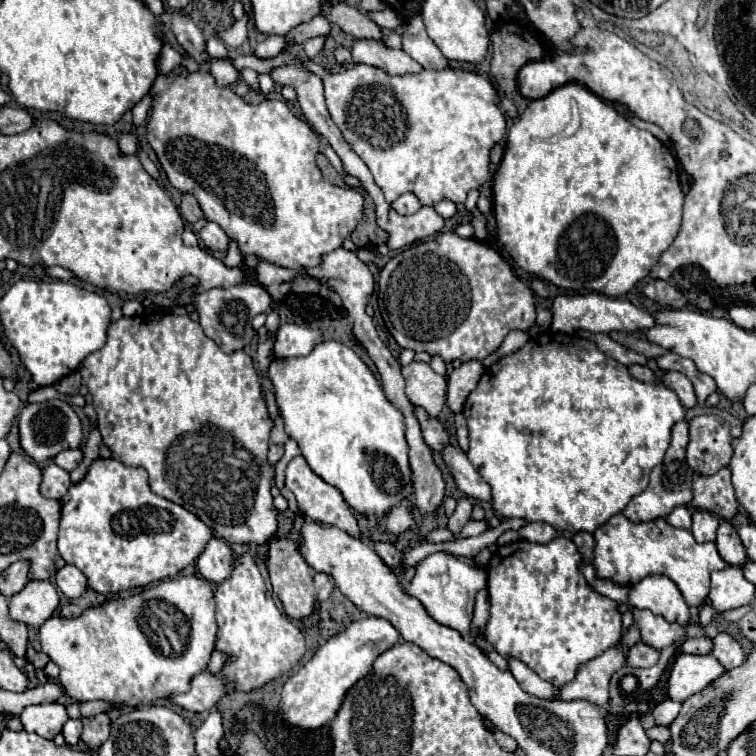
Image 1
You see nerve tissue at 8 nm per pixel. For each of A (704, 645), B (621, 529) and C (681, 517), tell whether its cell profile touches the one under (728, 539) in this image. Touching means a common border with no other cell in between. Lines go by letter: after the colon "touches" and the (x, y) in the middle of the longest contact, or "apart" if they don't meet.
A: apart
B: touches (720, 554)
C: apart

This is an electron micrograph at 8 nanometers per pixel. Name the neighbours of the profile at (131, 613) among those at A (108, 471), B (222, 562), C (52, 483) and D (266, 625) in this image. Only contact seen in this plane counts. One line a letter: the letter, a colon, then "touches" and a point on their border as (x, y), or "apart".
A: touches (155, 582)
B: touches (209, 581)
C: apart
D: touches (215, 617)

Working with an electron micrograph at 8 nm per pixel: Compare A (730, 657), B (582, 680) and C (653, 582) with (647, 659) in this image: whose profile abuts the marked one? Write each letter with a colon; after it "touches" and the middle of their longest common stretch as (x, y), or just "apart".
A: apart
B: touches (630, 649)
C: apart

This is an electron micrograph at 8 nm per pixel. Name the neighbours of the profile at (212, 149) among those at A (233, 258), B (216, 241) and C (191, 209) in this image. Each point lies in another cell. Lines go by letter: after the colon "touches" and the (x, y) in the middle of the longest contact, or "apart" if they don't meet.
A: touches (238, 246)
B: touches (221, 227)
C: touches (197, 200)

